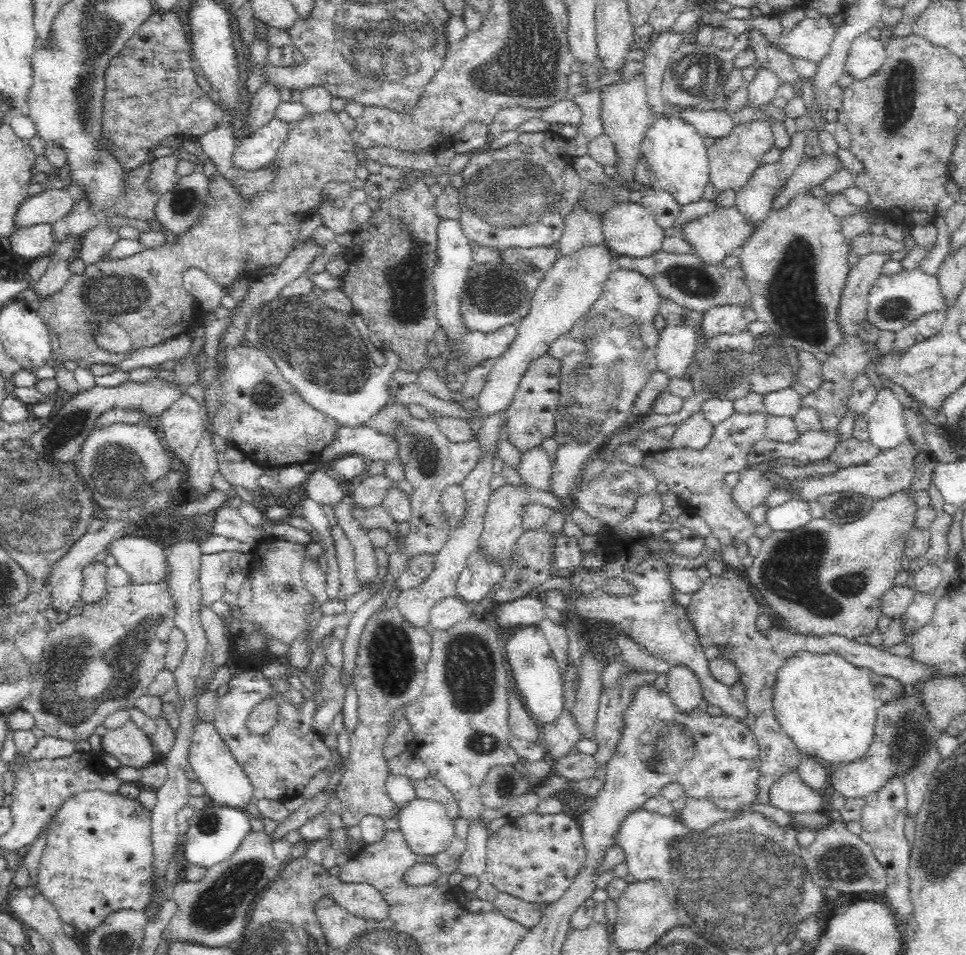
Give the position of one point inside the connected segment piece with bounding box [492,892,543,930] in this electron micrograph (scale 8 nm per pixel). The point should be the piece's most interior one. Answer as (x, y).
(528, 914)

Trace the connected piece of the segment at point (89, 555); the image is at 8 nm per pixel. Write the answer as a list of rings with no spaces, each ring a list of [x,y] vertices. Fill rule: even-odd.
[[[106,519],[104,524],[104,530],[100,529],[100,532],[92,532],[88,530],[78,541],[74,542],[74,545],[70,547],[70,552],[64,556],[53,568],[53,574],[50,576],[48,582],[48,591],[50,591],[50,604],[49,608],[56,610],[58,613],[68,613],[72,607],[78,604],[81,598],[81,589],[83,586],[82,570],[86,568],[86,565],[90,564],[94,558],[104,550],[108,550],[110,544],[118,537],[128,533],[130,522],[126,520]]]

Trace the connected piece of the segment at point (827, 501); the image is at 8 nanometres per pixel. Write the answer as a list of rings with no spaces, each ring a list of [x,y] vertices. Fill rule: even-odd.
[[[833,492],[819,494],[816,501],[824,510],[824,518],[845,523],[862,518],[871,509],[875,499],[858,493]]]

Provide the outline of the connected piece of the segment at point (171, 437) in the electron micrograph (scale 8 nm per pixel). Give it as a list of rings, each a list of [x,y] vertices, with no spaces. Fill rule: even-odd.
[[[186,394],[162,414],[160,422],[164,440],[167,448],[172,450],[173,458],[180,458],[183,464],[188,464],[193,450],[200,444],[204,434],[199,404]]]

